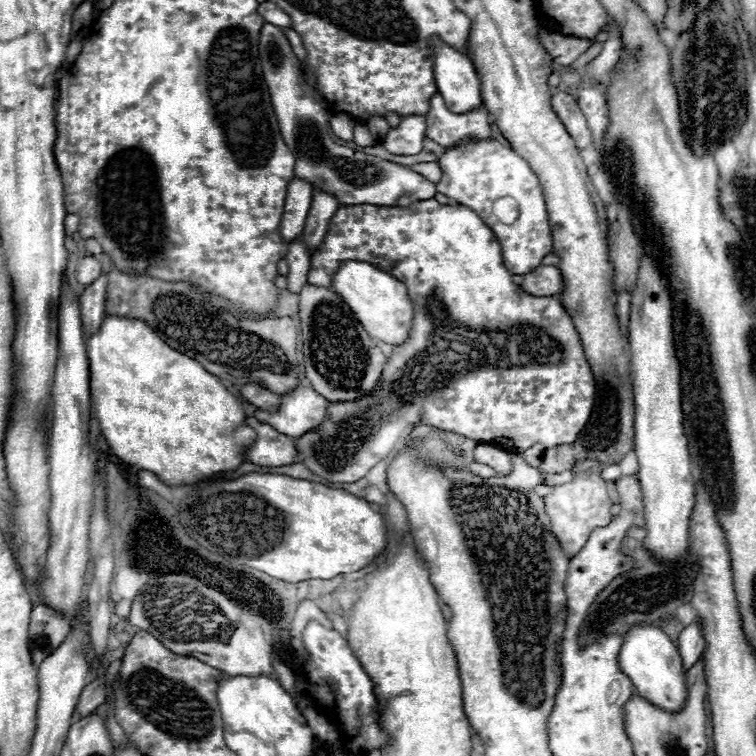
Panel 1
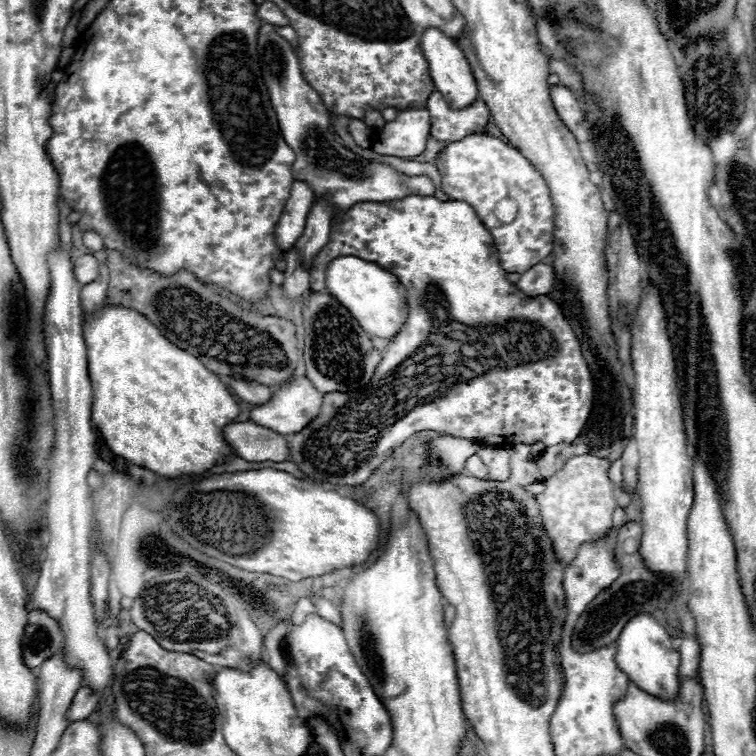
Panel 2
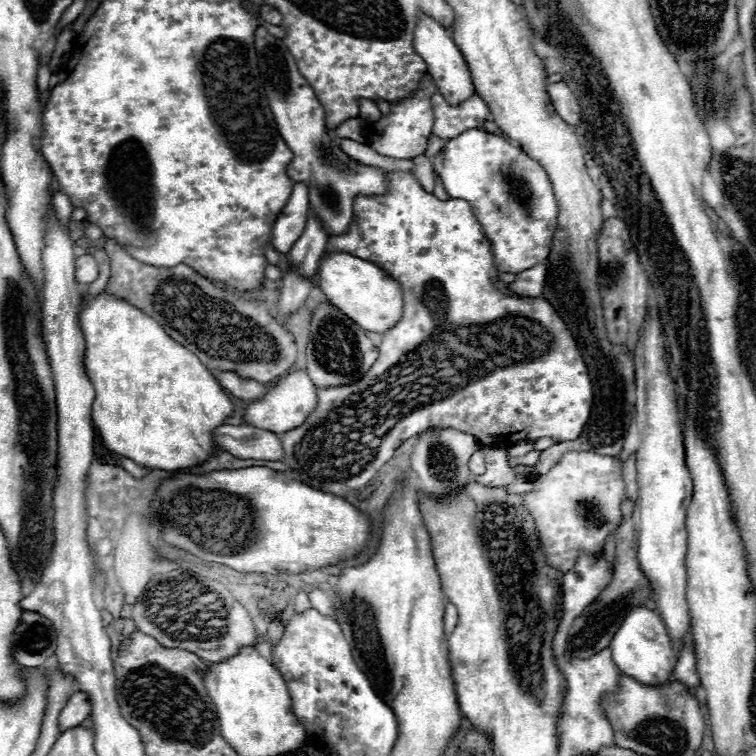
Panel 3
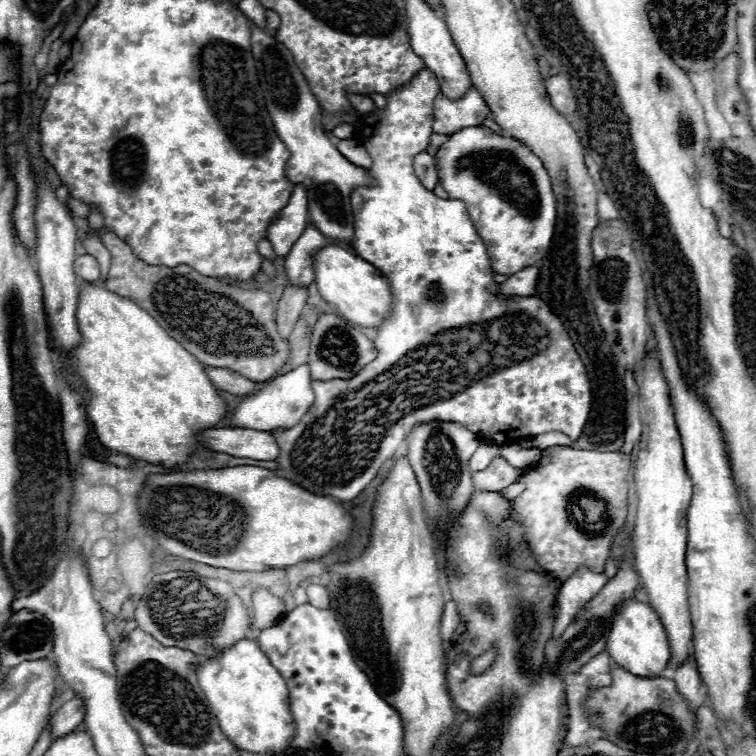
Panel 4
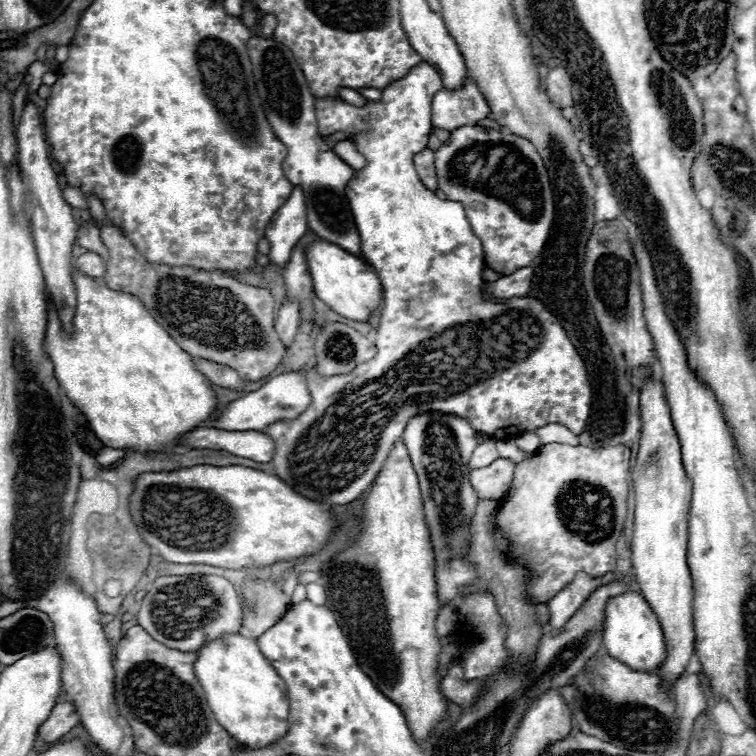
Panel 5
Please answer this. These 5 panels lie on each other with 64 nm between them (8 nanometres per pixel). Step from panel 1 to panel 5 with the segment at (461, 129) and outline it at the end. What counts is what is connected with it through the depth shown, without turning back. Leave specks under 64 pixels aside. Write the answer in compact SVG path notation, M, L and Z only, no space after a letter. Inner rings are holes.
M466 78L462 88L442 88L432 100L432 124L444 130L476 124L488 114L490 108L472 78Z

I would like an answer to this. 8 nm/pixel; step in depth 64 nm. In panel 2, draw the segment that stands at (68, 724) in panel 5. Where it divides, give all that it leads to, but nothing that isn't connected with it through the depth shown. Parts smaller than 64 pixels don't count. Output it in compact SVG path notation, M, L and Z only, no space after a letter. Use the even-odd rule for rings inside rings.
M86 686L80 688L80 690L76 692L76 696L74 696L68 712L66 712L66 720L68 720L68 722L86 720L86 718L94 712L96 704L98 704L98 696L92 694L92 690L86 688Z

